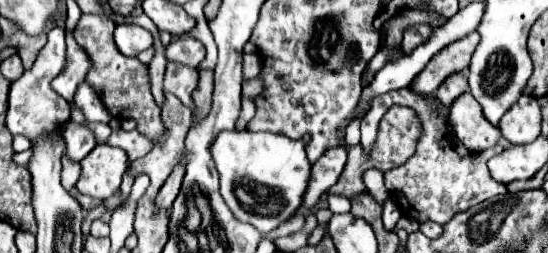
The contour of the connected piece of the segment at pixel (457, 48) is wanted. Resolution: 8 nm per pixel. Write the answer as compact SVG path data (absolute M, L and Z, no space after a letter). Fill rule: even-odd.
M470 32L464 38L456 40L454 44L448 44L414 78L414 82L410 84L412 90L420 92L420 94L432 94L438 90L438 86L444 82L446 76L450 76L452 72L460 72L460 70L468 68L470 58L474 54L474 48L478 46L478 40L480 40L478 32Z

